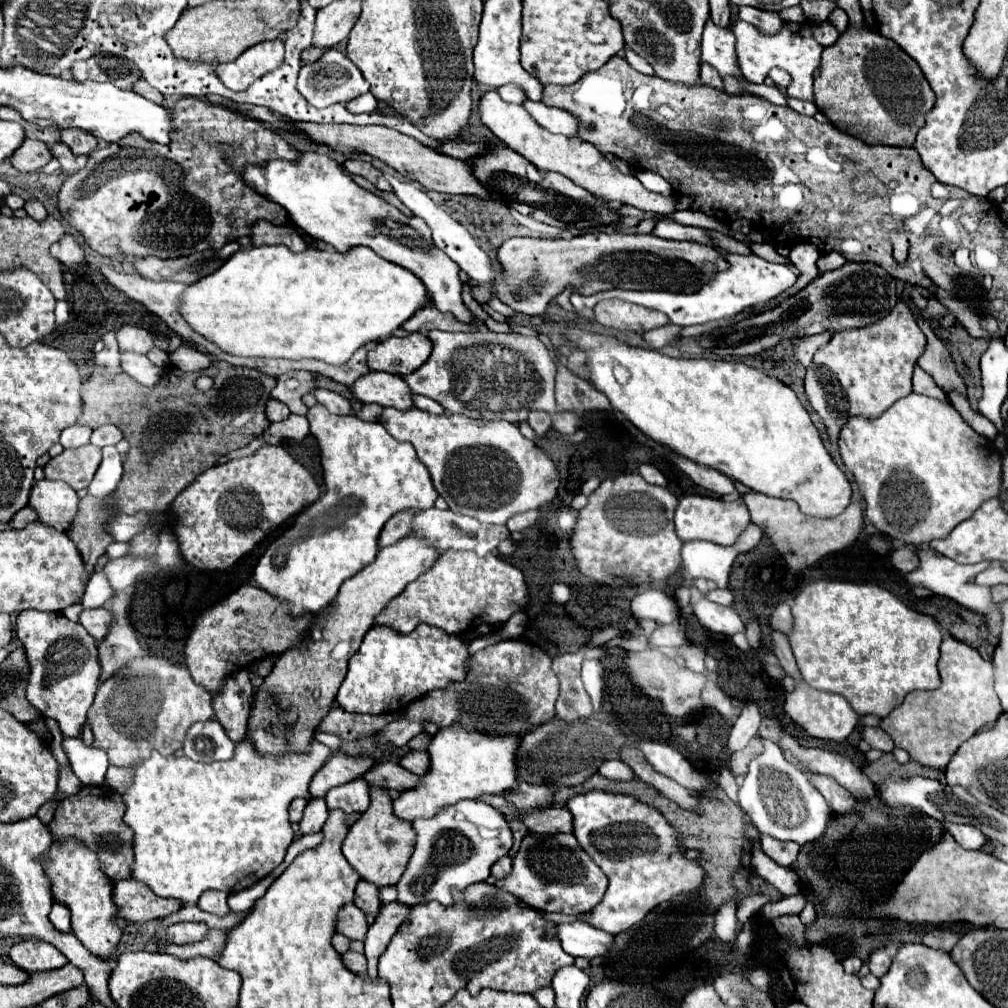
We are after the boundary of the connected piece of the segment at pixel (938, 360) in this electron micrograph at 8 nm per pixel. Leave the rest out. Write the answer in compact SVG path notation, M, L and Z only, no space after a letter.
M916 315L916 321L920 325L920 329L924 331L926 335L926 349L924 353L920 355L918 359L918 365L930 373L934 377L934 381L948 393L952 389L960 391L962 395L966 395L966 387L964 387L964 381L962 377L956 373L956 367L954 367L954 361L946 349L946 345L936 337L936 333L932 331L930 327L930 321Z

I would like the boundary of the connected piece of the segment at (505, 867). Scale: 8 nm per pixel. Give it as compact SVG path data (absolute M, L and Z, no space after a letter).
M502 857L500 861L496 861L496 865L492 865L492 875L496 879L504 879L506 875L510 875L512 871L512 857Z

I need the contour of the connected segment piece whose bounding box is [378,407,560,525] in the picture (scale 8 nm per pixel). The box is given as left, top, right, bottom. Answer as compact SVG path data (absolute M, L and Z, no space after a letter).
M386 407L378 419L386 425L388 433L398 441L408 441L414 445L418 459L428 467L432 475L432 483L440 497L444 497L454 513L464 513L468 517L476 517L484 523L506 523L512 515L524 513L530 509L538 509L544 503L556 497L556 489L560 485L560 475L554 461L530 439L526 439L518 425L508 421L480 421L470 419L466 415L432 415L420 409L398 411Z

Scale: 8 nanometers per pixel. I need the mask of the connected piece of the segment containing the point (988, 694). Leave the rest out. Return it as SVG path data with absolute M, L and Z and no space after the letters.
M944 637L940 651L940 687L934 691L908 693L904 703L892 709L890 715L880 721L880 729L892 737L896 747L906 749L910 759L920 761L920 765L936 771L944 771L958 747L978 729L994 723L1002 713L1000 699L994 691L992 663L982 659L976 649L954 637Z

